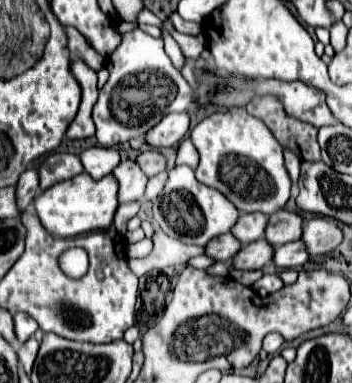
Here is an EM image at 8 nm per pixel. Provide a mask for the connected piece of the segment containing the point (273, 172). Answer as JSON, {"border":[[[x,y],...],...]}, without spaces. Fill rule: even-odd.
{"border":[[[244,108],[216,112],[194,126],[190,140],[200,154],[196,166],[196,180],[200,184],[220,190],[240,212],[262,212],[270,216],[284,208],[292,182],[284,168],[282,146],[258,118],[250,116]]]}

